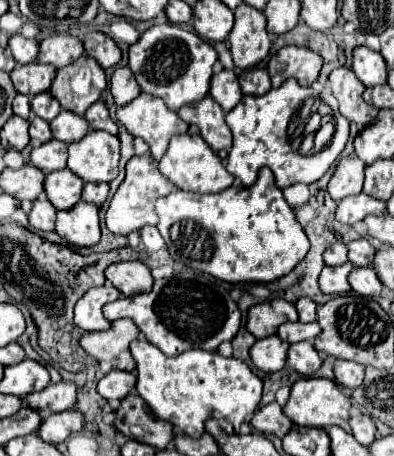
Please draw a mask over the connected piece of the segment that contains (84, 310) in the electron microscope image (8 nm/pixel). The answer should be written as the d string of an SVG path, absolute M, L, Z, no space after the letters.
M106 283L102 287L94 287L78 299L74 307L74 323L84 331L106 331L110 329L110 321L102 315L102 307L120 297L120 291Z

